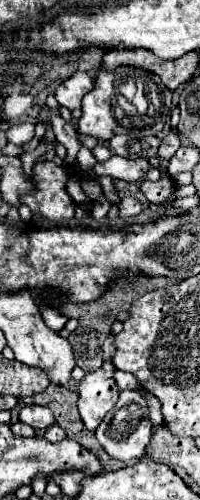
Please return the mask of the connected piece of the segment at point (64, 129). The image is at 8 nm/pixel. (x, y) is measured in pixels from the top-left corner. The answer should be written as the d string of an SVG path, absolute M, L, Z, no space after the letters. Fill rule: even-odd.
M44 107L42 113L40 113L40 121L44 121L44 119L50 119L50 121L52 121L52 129L54 129L56 141L60 141L60 143L66 147L66 151L68 151L68 153L66 153L66 163L72 165L72 163L76 161L76 153L78 153L80 147L82 147L82 143L80 143L80 139L78 139L76 127L70 125L70 123L66 123L66 121L60 117L60 113L52 113L52 111L48 111L46 107Z

